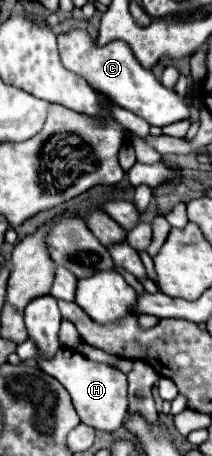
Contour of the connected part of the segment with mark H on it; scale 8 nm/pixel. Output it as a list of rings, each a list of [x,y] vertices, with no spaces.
[[[61,346],[59,352],[51,360],[43,360],[43,356],[39,356],[37,364],[45,374],[57,378],[67,388],[83,424],[89,424],[97,430],[113,432],[125,422],[125,416],[127,416],[127,376],[121,370],[117,370],[109,364],[93,362],[93,360],[85,358],[83,354],[79,354],[71,348],[65,348],[65,346]]]

